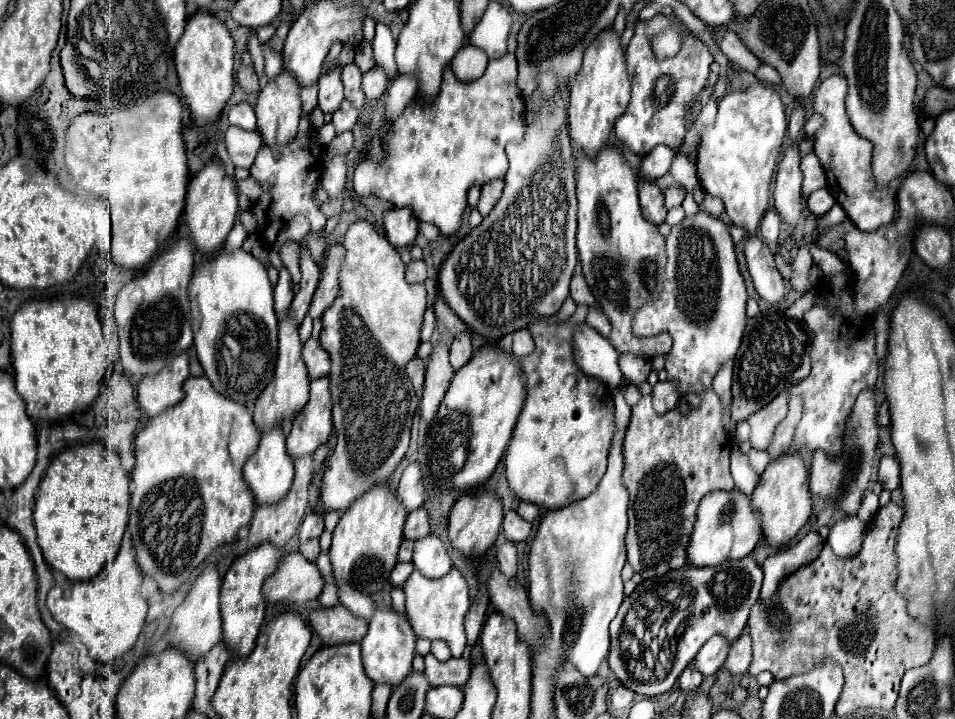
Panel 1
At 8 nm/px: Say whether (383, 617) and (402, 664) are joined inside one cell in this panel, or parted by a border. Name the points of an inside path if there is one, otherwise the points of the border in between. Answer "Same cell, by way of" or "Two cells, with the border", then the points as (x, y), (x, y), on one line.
Same cell, by way of (391, 635)

